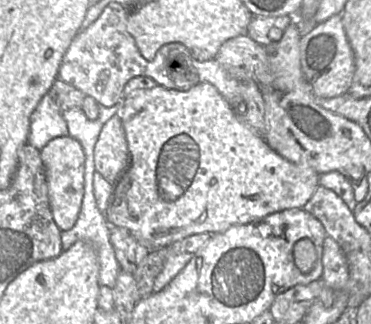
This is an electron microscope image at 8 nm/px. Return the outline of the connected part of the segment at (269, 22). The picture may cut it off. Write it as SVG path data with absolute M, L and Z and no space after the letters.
M253 16L247 28L248 36L262 46L278 42L285 29L296 16L263 17Z

